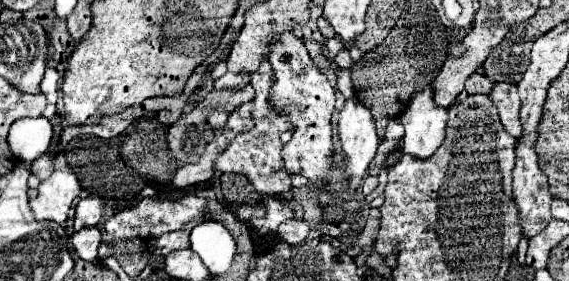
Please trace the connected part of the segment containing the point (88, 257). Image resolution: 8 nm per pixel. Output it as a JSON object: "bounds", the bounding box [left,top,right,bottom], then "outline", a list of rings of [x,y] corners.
{"bounds":[71,227,101,261],"outline":[[[85,227],[71,235],[71,243],[75,247],[75,253],[83,261],[95,261],[97,259],[97,247],[101,243],[101,231],[97,227]]]}

